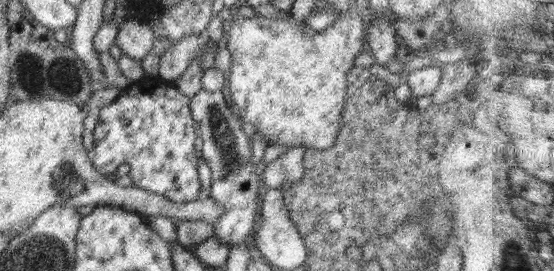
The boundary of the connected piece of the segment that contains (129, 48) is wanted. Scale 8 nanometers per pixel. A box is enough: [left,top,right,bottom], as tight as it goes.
[114,16,156,61]

